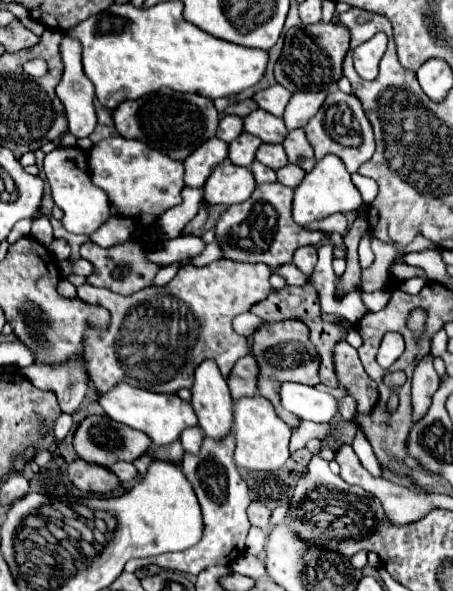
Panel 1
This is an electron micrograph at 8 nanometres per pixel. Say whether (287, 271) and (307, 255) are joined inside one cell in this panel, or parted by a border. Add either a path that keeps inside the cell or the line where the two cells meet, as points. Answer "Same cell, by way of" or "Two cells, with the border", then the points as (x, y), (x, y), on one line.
Two cells, with the border (294, 264), (302, 271), (302, 273), (306, 275), (306, 277), (308, 277), (309, 280)

